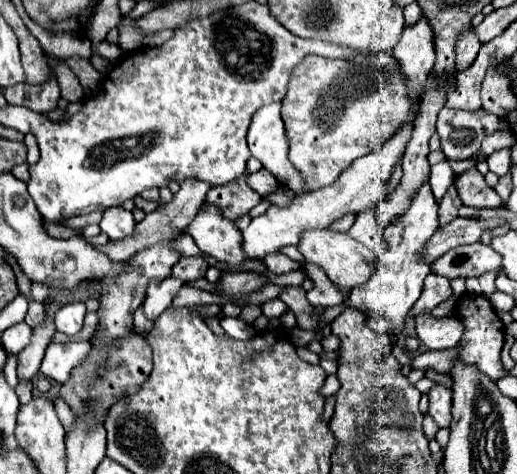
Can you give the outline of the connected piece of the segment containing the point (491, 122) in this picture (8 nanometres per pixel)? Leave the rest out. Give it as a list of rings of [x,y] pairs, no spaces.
[[[443,108],[437,118],[437,134],[447,160],[465,160],[481,150],[485,136],[499,130],[499,118],[481,108],[481,112],[465,112]]]

